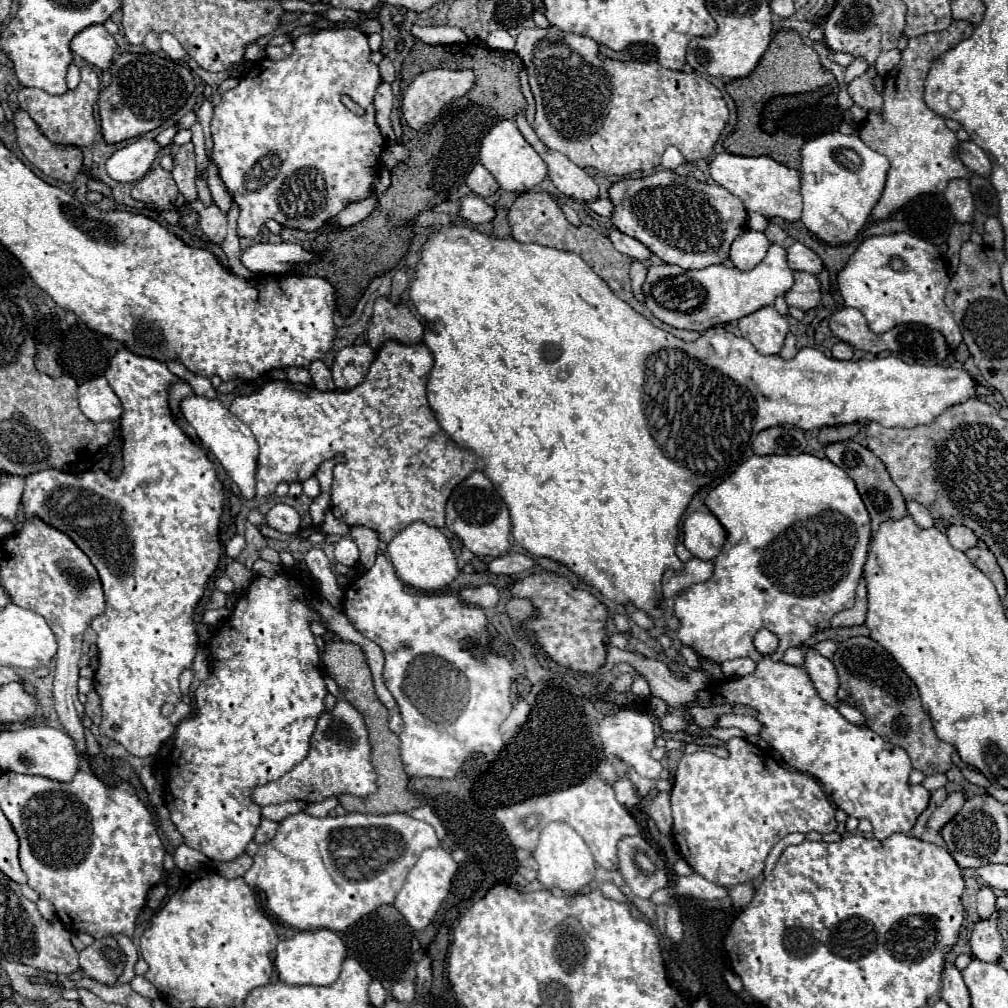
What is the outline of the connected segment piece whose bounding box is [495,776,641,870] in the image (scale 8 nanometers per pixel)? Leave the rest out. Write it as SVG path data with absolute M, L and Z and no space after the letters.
M589 776L581 784L571 786L567 790L551 792L551 794L545 794L545 796L535 796L535 798L529 798L529 800L521 802L521 804L499 808L495 812L495 816L503 824L511 844L515 848L521 848L521 850L527 850L527 852L535 850L539 832L549 822L553 822L553 820L565 822L573 830L577 830L577 834L591 848L593 858L597 860L597 864L607 868L607 870L613 870L617 866L617 842L623 836L634 836L641 831L635 818L629 814L629 810L623 808L615 800L613 788L605 780L601 780L599 776Z

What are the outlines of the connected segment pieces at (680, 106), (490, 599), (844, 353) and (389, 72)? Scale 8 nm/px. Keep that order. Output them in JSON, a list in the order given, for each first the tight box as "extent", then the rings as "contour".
[{"extent":[513,28,729,176],"contour":[[[533,28],[533,30],[523,30],[519,36],[517,36],[517,42],[515,42],[515,48],[513,48],[521,60],[525,62],[525,68],[527,68],[527,74],[529,74],[529,84],[531,84],[531,92],[535,96],[535,102],[537,102],[537,116],[535,116],[535,122],[533,122],[533,128],[537,132],[537,136],[545,142],[547,148],[551,150],[557,150],[561,154],[565,154],[567,158],[571,158],[571,162],[575,162],[579,168],[595,168],[599,172],[605,172],[605,174],[619,174],[619,176],[625,176],[625,174],[631,174],[635,170],[641,170],[641,172],[651,172],[655,170],[659,164],[661,164],[661,154],[665,152],[667,146],[677,146],[681,150],[681,154],[687,158],[687,160],[701,160],[701,158],[707,158],[711,156],[713,152],[713,146],[717,142],[717,138],[721,136],[723,128],[725,128],[725,122],[729,118],[729,112],[727,112],[727,106],[721,98],[721,92],[703,76],[691,72],[675,72],[675,70],[669,70],[669,68],[663,68],[661,64],[657,64],[657,61],[650,62],[638,62],[638,61],[617,61],[609,58],[600,58],[598,44],[595,40],[587,38],[587,36],[577,36],[577,34],[567,34],[567,32],[561,32],[557,28]]]},{"extent":[461,584,499,608],"contour":[[[485,584],[479,588],[465,588],[461,590],[461,598],[469,604],[477,604],[481,608],[491,608],[499,600],[499,592],[493,584]]]},{"extent":[833,342,853,360],"contour":[[[839,342],[833,346],[833,358],[837,360],[851,360],[853,358],[853,346],[849,346],[847,342]]]},{"extent":[378,55,396,83],"contour":[[[384,55],[384,58],[378,65],[381,79],[384,82],[392,83],[396,79],[396,69],[390,59]]]}]

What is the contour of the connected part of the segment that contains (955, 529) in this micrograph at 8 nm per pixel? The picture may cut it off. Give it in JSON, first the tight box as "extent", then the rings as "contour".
{"extent":[947,526,979,552],"contour":[[[949,526],[947,536],[949,536],[951,546],[957,550],[963,550],[963,552],[977,546],[977,542],[979,542],[977,536],[967,526]]]}

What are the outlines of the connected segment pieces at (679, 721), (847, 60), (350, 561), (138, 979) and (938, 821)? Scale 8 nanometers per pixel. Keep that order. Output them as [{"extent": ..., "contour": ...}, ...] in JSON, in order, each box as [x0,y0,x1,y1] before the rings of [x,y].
[{"extent":[660,710,687,732],"contour":[[[679,710],[675,716],[665,716],[660,720],[660,726],[665,732],[677,732],[683,730],[687,724],[687,716],[683,710]]]},{"extent":[829,48,855,68],"contour":[[[829,48],[829,60],[847,68],[847,66],[855,60],[855,56],[851,56],[849,52],[835,52],[835,50],[831,50],[831,48]]]},{"extent":[335,536,359,566],"contour":[[[345,536],[341,538],[337,544],[335,544],[335,560],[345,564],[345,566],[355,566],[357,560],[359,560],[359,550],[355,546],[355,542]]]},{"extent":[130,976,159,1000],"contour":[[[135,976],[130,982],[131,988],[140,995],[154,1000],[159,998],[157,989],[144,976]]]},{"extent":[929,792,965,830],"contour":[[[951,792],[947,796],[947,800],[933,812],[933,816],[929,818],[929,826],[935,828],[935,830],[941,830],[945,822],[949,822],[963,806],[965,802],[965,794],[963,792]]]}]

